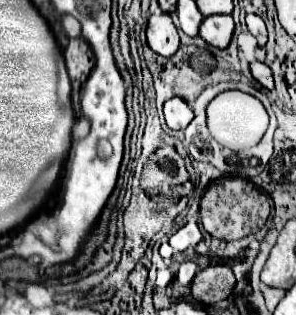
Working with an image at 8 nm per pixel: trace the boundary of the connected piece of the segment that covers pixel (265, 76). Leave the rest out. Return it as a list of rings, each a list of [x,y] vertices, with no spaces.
[[[254,60],[250,62],[250,70],[252,70],[252,76],[264,86],[264,88],[274,88],[274,80],[272,80],[272,72],[266,64]]]

